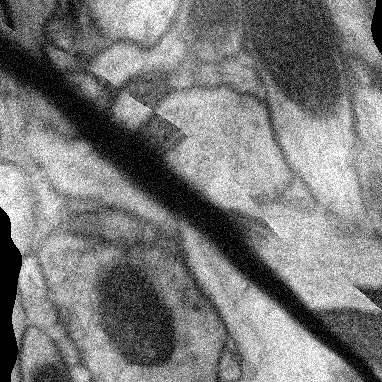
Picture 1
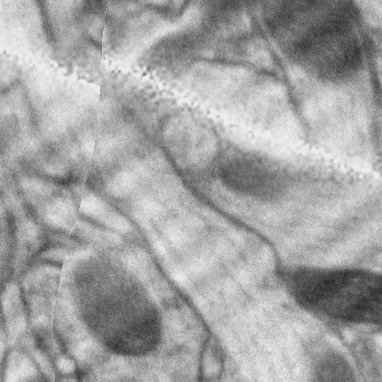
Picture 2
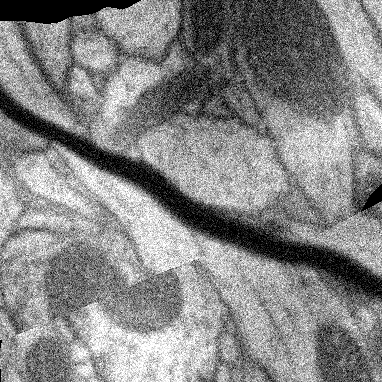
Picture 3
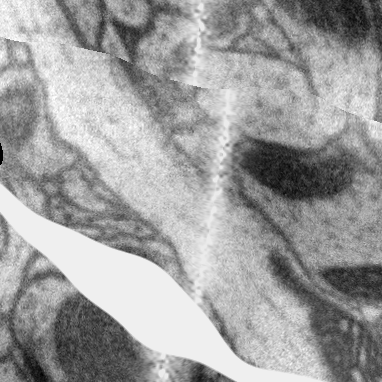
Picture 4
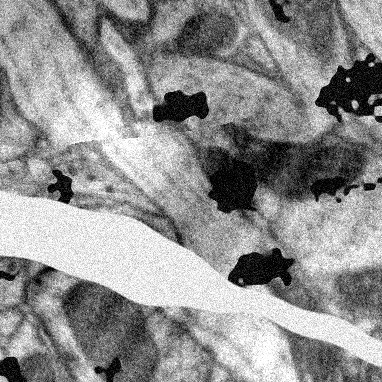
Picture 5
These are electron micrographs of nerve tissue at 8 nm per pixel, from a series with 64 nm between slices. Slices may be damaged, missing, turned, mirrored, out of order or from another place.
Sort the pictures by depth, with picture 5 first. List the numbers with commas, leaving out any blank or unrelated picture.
5, 4, 3, 2, 1

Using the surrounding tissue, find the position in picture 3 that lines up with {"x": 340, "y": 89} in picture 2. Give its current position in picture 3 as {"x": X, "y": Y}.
{"x": 322, "y": 137}

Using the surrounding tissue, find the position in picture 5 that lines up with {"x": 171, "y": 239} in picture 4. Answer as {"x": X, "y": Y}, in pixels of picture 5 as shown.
{"x": 173, "y": 218}

